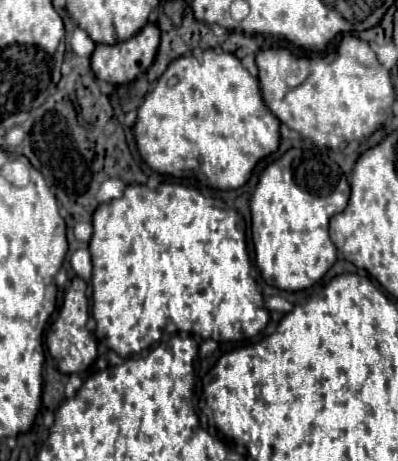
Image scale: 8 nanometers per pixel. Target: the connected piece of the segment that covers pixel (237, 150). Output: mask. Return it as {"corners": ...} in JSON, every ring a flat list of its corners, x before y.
{"corners":[[205,50,197,56,181,56,173,60,167,70,157,78,155,88,145,96,137,110,137,122,133,126,137,150,141,158,161,174,195,176,199,182,219,188,233,190,243,186,255,164,279,148,279,120,265,106,259,82,241,64,235,54]]}

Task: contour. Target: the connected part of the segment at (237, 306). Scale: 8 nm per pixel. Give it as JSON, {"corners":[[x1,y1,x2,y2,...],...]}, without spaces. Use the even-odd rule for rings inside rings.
{"corners":[[163,183,149,190,141,184,129,184,121,198,99,204,93,212,89,252,93,260,91,314,97,322,95,337,121,358,147,350,165,333,195,332,201,338,213,338,215,342,255,338,270,320,263,296,251,278,243,218,221,200,205,198,193,187]]}

